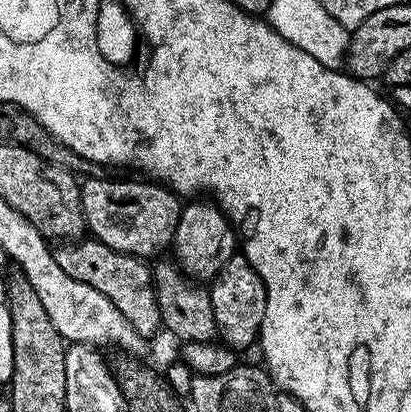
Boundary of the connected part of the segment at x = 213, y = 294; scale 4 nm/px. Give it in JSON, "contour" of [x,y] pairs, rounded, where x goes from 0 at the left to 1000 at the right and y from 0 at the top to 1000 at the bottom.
{"contour":[[[584,612],[535,650],[535,660],[509,687],[516,757],[526,757],[530,820],[572,854],[599,850],[630,828],[637,779],[647,755],[647,701],[613,641]]]}

